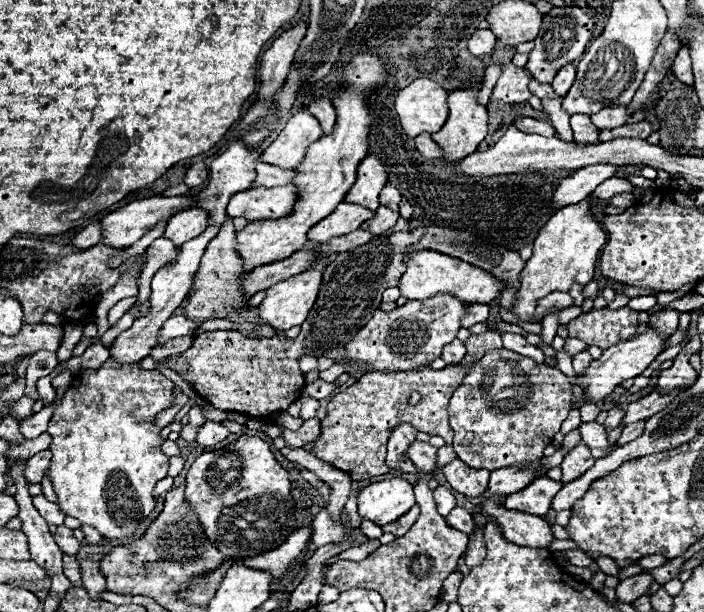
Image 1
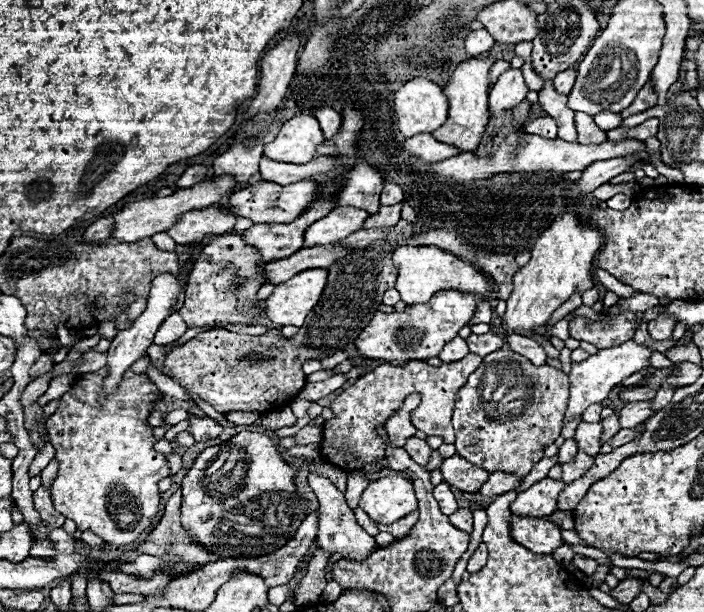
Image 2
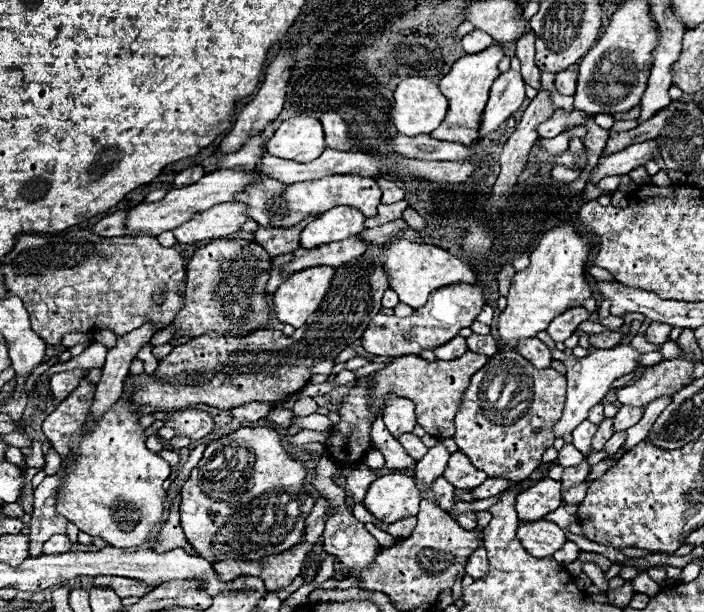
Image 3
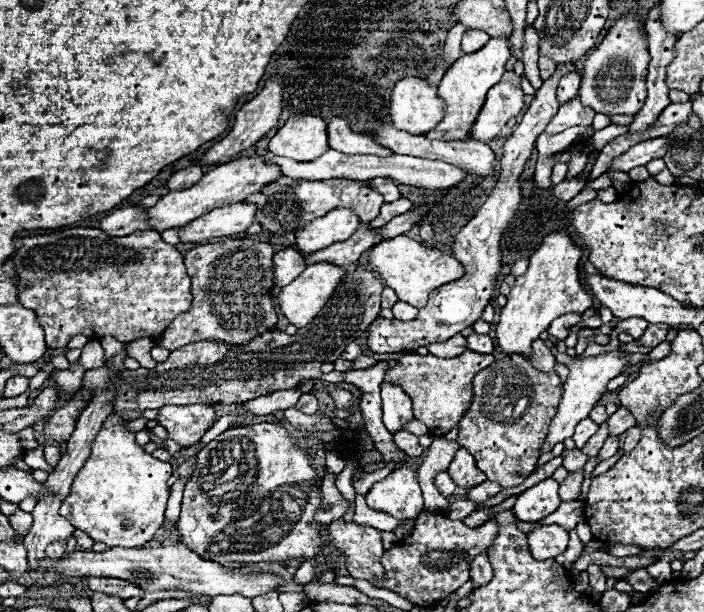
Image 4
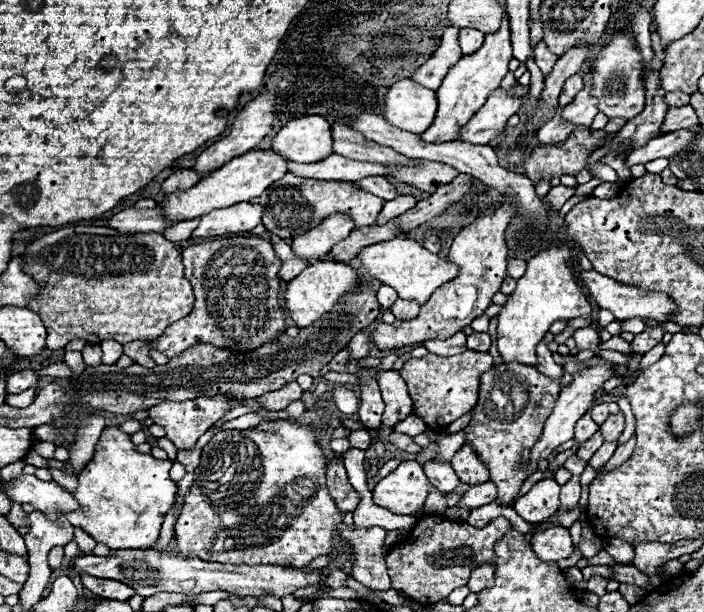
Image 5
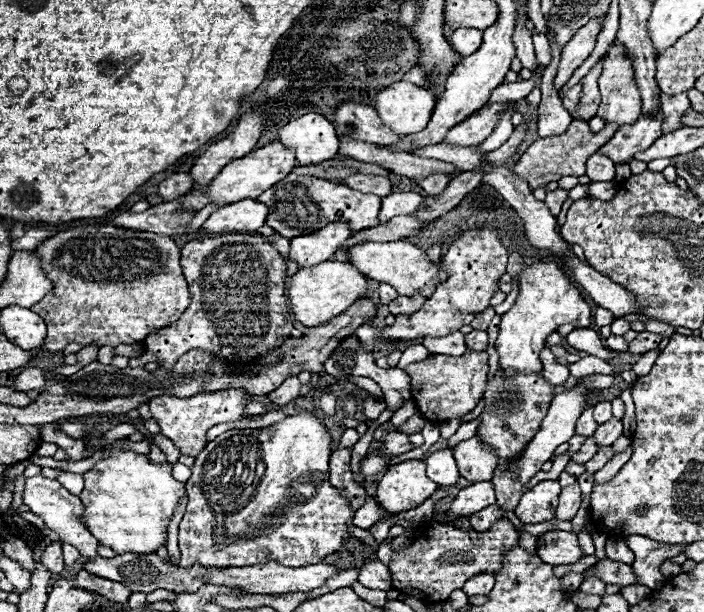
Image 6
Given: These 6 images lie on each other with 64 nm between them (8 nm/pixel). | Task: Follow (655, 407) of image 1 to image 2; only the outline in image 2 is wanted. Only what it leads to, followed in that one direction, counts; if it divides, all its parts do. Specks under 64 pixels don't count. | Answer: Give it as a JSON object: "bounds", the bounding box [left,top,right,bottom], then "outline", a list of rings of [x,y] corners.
{"bounds":[618,402,652,428],"outline":[[[650,402],[626,404],[626,406],[620,410],[620,414],[618,414],[620,428],[634,428],[634,426],[642,424],[650,414],[652,414],[652,410],[650,410]]]}

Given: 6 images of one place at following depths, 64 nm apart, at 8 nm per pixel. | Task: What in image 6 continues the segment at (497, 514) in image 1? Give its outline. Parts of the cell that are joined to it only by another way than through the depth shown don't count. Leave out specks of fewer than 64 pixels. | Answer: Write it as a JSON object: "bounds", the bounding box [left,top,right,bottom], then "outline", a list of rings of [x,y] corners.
{"bounds":[538,530,584,566],"outline":[[[562,530],[548,532],[538,538],[538,556],[552,566],[560,564],[576,564],[584,558],[584,552],[578,544],[578,536]]]}

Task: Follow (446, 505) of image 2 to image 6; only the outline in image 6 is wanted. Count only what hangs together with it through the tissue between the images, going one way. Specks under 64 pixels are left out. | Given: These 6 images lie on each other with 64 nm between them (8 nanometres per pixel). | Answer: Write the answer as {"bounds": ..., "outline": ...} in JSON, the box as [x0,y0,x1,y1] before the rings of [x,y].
{"bounds":[426,448,460,488],"outline":[[[442,448],[434,454],[430,454],[426,458],[426,466],[428,466],[428,476],[442,488],[456,484],[460,478],[458,468],[456,468],[456,460],[454,460],[450,448]]]}

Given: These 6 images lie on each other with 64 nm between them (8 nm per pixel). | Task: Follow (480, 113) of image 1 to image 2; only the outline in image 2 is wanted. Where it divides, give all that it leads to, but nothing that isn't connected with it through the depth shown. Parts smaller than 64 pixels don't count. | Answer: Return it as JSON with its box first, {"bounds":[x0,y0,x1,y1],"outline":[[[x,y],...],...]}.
{"bounds":[432,56,496,152],"outline":[[[492,56],[470,58],[458,64],[454,74],[444,86],[444,94],[450,102],[450,112],[442,128],[432,132],[432,136],[444,144],[454,144],[460,152],[472,152],[480,144],[484,128],[488,124],[488,86],[490,86],[490,68],[496,60]]]}

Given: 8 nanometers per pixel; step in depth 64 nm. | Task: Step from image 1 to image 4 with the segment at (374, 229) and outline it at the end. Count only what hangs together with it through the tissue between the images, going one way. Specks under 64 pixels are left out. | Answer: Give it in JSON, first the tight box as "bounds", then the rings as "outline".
{"bounds":[368,198,414,228],"outline":[[[400,198],[400,200],[396,200],[396,202],[386,202],[386,204],[380,208],[380,216],[374,218],[368,226],[370,226],[370,228],[382,228],[388,220],[392,220],[394,216],[400,216],[400,214],[408,212],[412,206],[414,206],[414,204],[412,204],[408,198]]]}

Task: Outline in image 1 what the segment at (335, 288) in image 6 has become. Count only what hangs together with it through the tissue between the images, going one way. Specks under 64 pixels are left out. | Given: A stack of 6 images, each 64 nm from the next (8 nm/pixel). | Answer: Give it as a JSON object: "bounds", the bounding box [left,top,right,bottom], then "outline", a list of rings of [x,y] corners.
{"bounds":[258,270,320,332],"outline":[[[306,270],[280,284],[270,286],[264,302],[258,308],[260,318],[278,332],[300,326],[316,302],[320,276],[320,270]]]}

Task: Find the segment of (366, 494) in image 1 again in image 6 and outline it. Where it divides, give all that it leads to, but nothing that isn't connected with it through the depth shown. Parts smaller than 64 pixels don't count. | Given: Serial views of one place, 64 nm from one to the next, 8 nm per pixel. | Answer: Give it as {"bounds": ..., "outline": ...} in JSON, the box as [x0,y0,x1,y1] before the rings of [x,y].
{"bounds":[376,460,438,514],"outline":[[[404,460],[384,472],[376,498],[386,512],[398,514],[420,506],[436,490],[438,484],[428,478],[424,460]]]}

